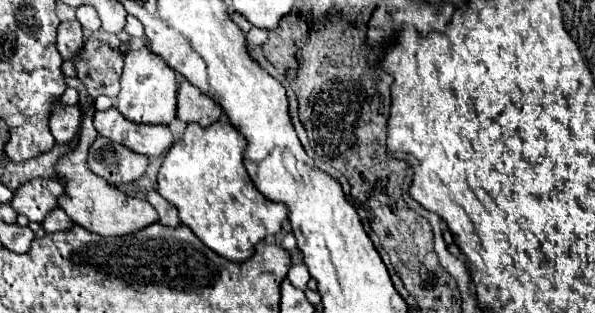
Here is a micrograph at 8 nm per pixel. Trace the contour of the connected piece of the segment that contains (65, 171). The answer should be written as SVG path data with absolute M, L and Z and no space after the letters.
M94 102L88 106L86 116L84 116L84 126L80 132L80 140L76 144L76 148L62 156L62 160L58 162L58 172L60 172L60 180L64 182L66 194L60 198L60 206L62 210L82 228L100 234L100 236L126 236L130 232L138 232L150 224L154 224L158 220L158 214L154 212L154 208L150 208L150 204L146 204L146 200L140 198L130 198L126 194L122 194L118 188L114 188L112 184L108 184L106 180L94 176L90 172L90 168L86 166L86 156L88 156L88 146L96 140L98 132L92 124L94 120Z

